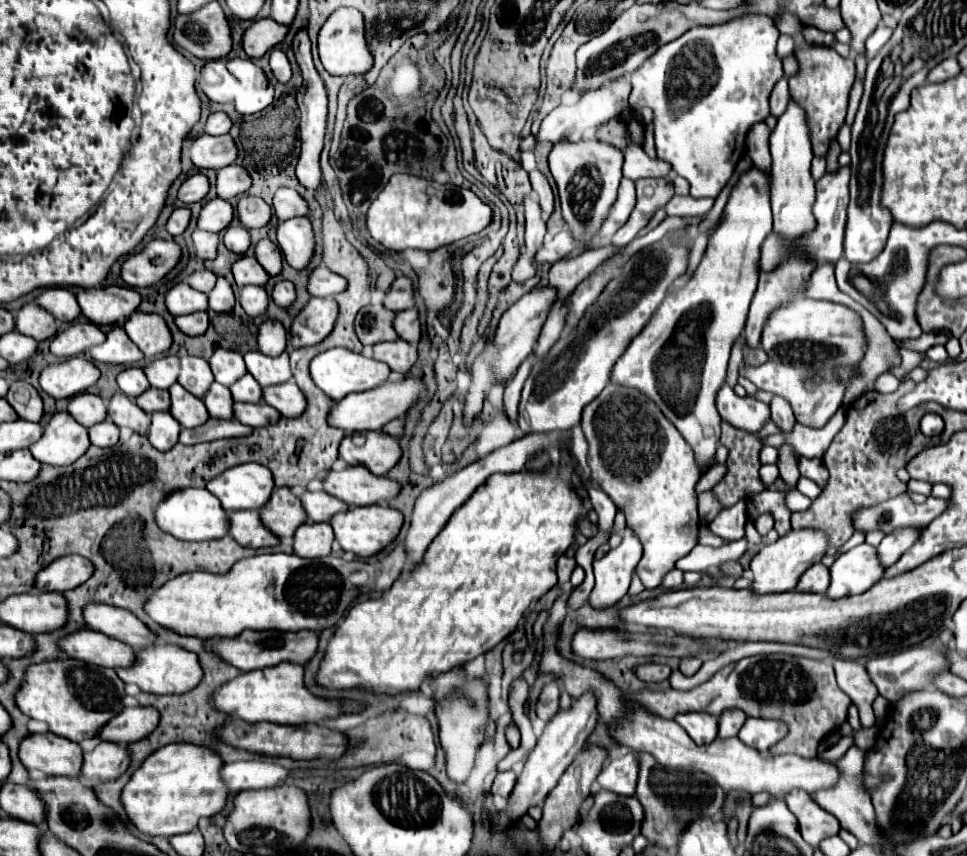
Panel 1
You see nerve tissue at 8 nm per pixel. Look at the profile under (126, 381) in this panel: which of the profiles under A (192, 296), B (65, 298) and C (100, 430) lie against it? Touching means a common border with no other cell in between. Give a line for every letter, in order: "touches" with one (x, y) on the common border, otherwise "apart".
A: apart
B: apart
C: apart

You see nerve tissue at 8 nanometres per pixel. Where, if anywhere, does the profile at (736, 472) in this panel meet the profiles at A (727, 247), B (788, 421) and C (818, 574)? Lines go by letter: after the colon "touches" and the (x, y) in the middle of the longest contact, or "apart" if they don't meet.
A: touches (720, 432)
B: touches (775, 425)
C: apart

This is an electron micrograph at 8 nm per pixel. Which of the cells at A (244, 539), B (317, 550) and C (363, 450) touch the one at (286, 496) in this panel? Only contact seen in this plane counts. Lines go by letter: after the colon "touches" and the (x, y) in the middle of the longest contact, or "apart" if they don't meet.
A: touches (269, 528)
B: touches (297, 529)
C: apart

